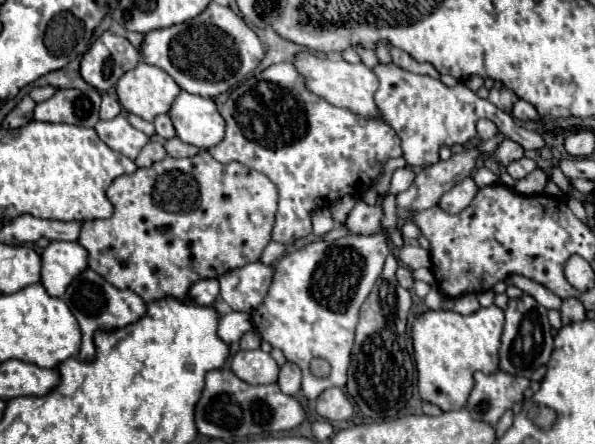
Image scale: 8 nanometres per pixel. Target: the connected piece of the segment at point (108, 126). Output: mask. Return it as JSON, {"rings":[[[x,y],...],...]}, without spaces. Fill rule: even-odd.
{"rings":[[[122,114],[112,120],[100,120],[94,130],[108,148],[128,156],[130,160],[134,160],[138,152],[148,144],[148,136],[130,126]]]}

